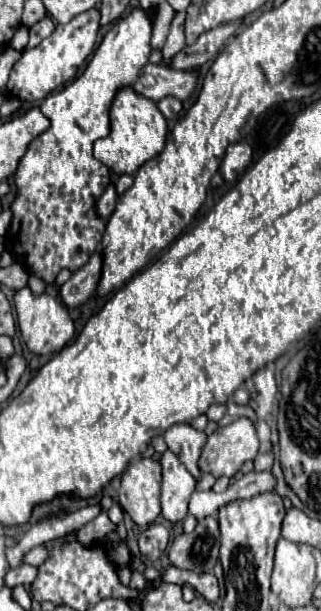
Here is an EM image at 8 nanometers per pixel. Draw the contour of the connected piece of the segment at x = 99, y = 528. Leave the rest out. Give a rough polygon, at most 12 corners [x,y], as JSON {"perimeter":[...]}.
{"perimeter":[[103,496],[103,512],[79,530],[79,540],[91,546],[116,526],[107,518],[111,496]]}

